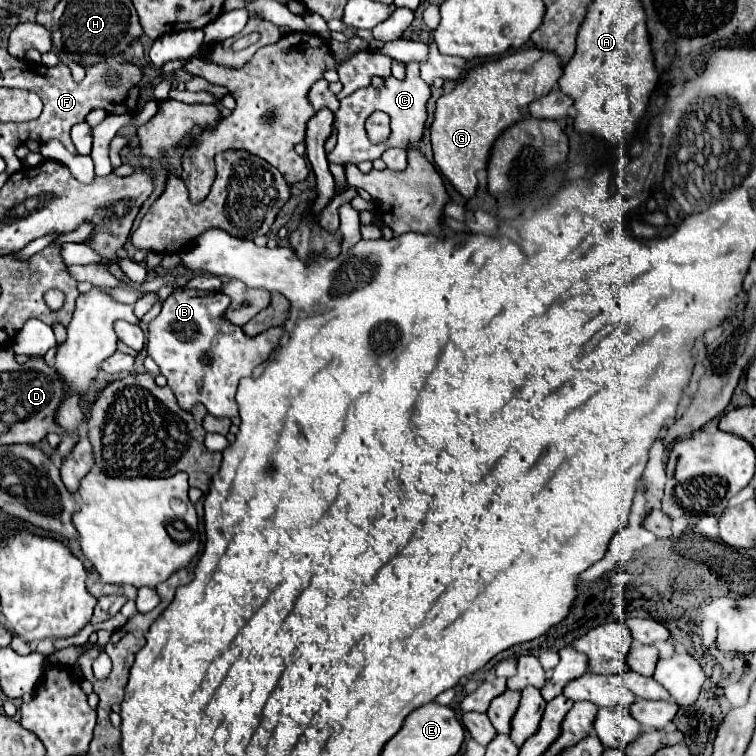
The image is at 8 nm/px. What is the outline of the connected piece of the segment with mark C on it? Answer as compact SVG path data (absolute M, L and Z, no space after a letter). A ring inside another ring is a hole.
M409 62L405 64L407 74L405 80L397 80L393 76L383 78L383 86L375 88L375 86L367 86L361 88L357 92L353 92L351 96L341 100L341 108L334 113L333 125L337 128L337 136L339 142L336 143L335 150L331 154L327 154L329 162L337 162L337 164L347 164L347 162L363 162L363 160L375 160L383 154L383 150L387 148L405 148L407 144L417 146L423 138L423 128L425 128L425 120L427 120L427 112L425 112L425 104L431 96L431 88L427 82L423 82L419 78L419 64L417 62ZM381 110L391 118L391 134L385 142L381 144L373 144L367 138L367 130L365 130L365 120L375 112Z

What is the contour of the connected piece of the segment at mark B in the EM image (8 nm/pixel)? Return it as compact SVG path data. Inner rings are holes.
M183 288L175 290L163 302L161 314L149 322L147 354L157 362L161 374L167 378L167 386L173 390L183 410L189 410L193 404L201 402L213 416L237 416L235 392L239 378L251 376L251 370L269 358L283 334L281 328L273 328L255 338L247 338L241 328L221 320L227 306L229 298L221 292ZM203 354L211 358L209 366L201 362Z

